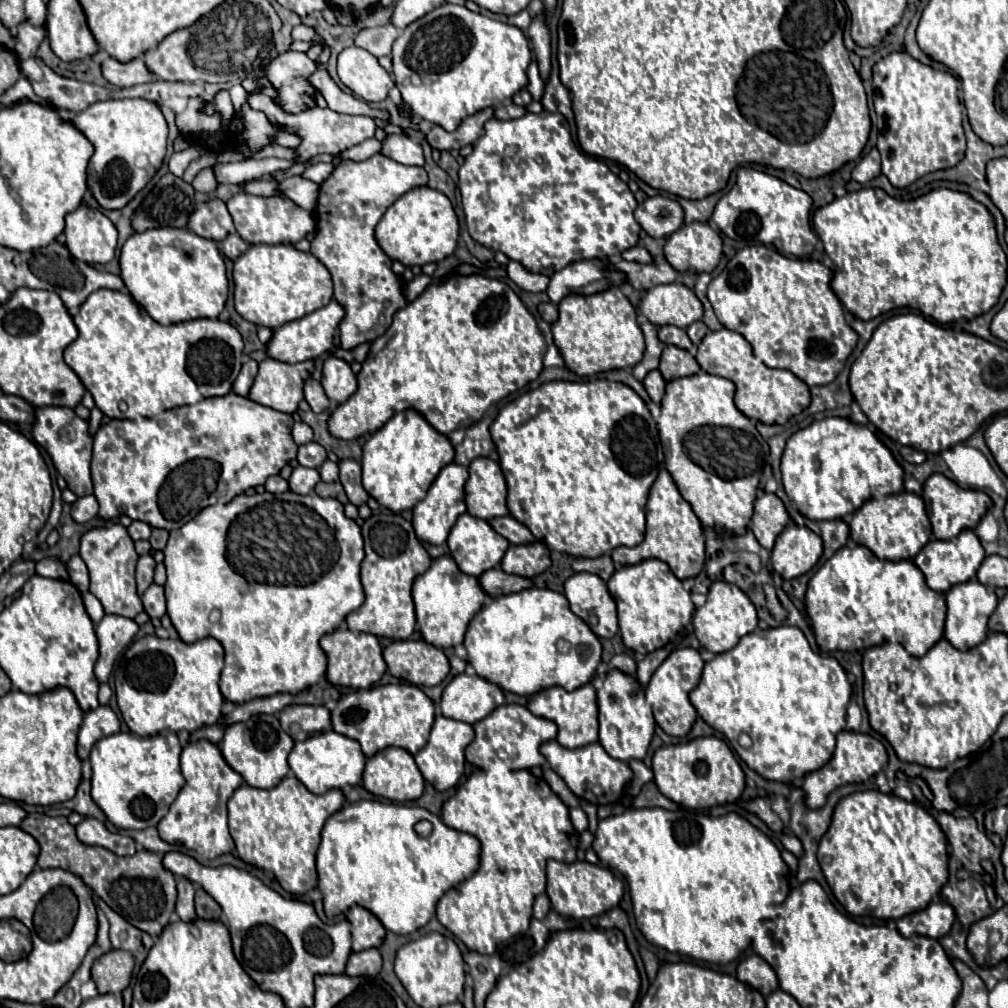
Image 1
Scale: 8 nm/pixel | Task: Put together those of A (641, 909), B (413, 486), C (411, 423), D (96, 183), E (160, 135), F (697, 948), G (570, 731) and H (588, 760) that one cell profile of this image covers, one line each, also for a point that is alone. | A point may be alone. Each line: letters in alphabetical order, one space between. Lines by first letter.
A F
B C
D E
G
H

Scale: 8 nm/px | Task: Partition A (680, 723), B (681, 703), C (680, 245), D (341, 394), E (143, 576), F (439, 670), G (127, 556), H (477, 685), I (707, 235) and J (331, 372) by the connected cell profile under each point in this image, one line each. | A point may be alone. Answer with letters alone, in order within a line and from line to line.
A B
C I
D J
E
F
G
H

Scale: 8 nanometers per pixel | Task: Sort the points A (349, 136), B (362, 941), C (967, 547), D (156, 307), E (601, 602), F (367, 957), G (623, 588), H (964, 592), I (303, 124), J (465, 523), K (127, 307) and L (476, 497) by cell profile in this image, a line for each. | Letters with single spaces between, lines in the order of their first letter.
A I
B
C
D
E
F
G
H
J
K
L

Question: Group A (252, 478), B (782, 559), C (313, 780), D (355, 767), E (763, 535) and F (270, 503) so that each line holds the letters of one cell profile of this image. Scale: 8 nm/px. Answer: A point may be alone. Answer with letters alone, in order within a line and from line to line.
A
B
C D
E
F

